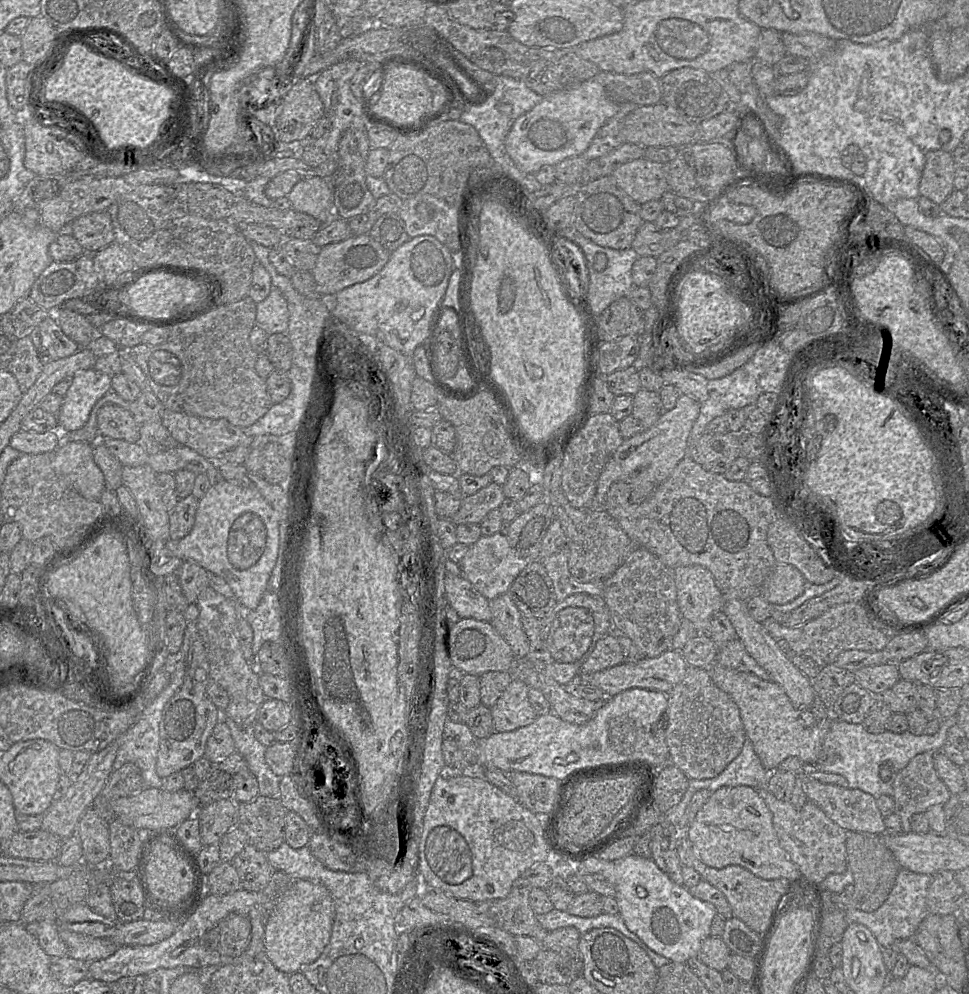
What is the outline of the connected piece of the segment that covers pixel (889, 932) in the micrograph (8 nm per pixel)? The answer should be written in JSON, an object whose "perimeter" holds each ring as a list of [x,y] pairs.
{"perimeter":[[[900,868],[894,886],[883,905],[873,912],[848,909],[844,912],[847,923],[865,925],[882,948],[894,946],[896,942],[904,939],[913,938],[919,924],[928,914],[926,898],[932,877],[933,875],[919,874]]]}

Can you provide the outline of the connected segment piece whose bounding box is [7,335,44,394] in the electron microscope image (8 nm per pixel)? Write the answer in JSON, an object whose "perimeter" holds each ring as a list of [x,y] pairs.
{"perimeter":[[[30,336],[17,339],[16,351],[7,370],[15,376],[23,394],[35,383],[43,366]]]}

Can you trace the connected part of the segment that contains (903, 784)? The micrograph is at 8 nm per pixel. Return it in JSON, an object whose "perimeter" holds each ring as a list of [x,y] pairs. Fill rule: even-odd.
{"perimeter":[[[924,752],[916,755],[905,768],[900,770],[893,779],[893,795],[894,813],[897,814],[901,821],[903,833],[912,832],[909,819],[917,813],[925,813],[932,805],[944,805],[948,802],[951,794],[939,778],[934,767],[935,752]]]}

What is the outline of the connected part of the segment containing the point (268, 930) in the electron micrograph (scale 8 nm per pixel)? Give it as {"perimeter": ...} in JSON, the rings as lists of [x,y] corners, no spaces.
{"perimeter":[[[295,880],[278,899],[267,921],[264,933],[264,952],[282,972],[293,974],[302,965],[313,963],[328,944],[335,918],[334,900],[320,882]]]}

